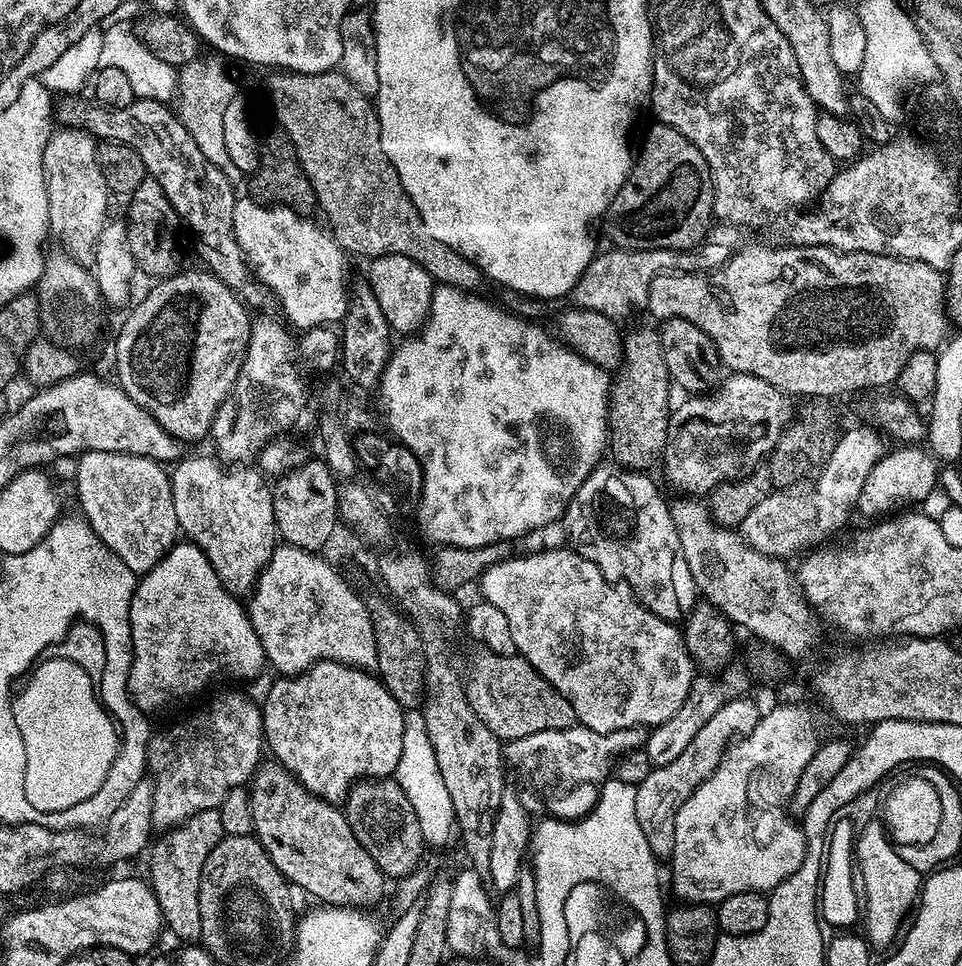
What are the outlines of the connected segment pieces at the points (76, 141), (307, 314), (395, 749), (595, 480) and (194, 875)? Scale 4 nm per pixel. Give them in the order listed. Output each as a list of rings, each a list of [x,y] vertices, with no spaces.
[[[61,127],[53,131],[44,151],[44,177],[50,206],[49,233],[61,249],[74,258],[83,268],[91,269],[95,262],[95,248],[99,235],[109,223],[108,200],[110,193],[106,178],[96,157],[96,137],[80,128]]]
[[[240,198],[236,201],[232,233],[238,246],[242,246],[242,254],[252,269],[253,276],[271,295],[272,292],[276,295],[281,310],[288,315],[287,323],[293,329],[300,328],[299,330],[339,325],[346,314],[349,293],[346,280],[344,284],[345,253],[336,245],[331,235],[325,229],[323,232],[312,218],[305,218],[292,208],[269,206],[255,198],[247,199]]]
[[[323,660],[299,676],[276,678],[268,697],[262,700],[264,742],[273,752],[275,763],[284,767],[300,785],[328,804],[339,805],[347,801],[353,784],[369,778],[388,778],[402,758],[402,734],[405,709],[386,690],[375,675],[367,671]]]
[[[597,466],[573,494],[562,517],[562,525],[568,531],[567,543],[573,552],[594,562],[602,574],[613,582],[623,582],[632,587],[636,599],[644,608],[663,620],[680,622],[698,603],[696,583],[686,566],[686,554],[682,554],[682,542],[678,542],[678,530],[672,521],[669,501],[664,501],[660,488],[651,480],[651,475],[629,472],[619,466]]]
[[[220,809],[202,810],[158,836],[147,853],[146,880],[156,895],[163,927],[167,931],[169,928],[178,939],[184,940],[180,942],[199,941],[202,913],[198,910],[198,886],[202,882],[202,866],[206,866],[206,858],[210,858],[210,850],[214,850],[214,846],[218,846],[218,842],[225,838]]]

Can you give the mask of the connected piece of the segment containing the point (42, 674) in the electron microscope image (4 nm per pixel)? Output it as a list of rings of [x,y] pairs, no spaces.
[[[49,657],[41,661],[27,677],[27,684],[13,697],[12,709],[14,710],[14,718],[19,720],[19,727],[24,734],[25,744],[28,745],[28,762],[27,766],[27,796],[31,797],[32,804],[42,812],[56,811],[63,807],[68,807],[75,804],[77,800],[85,799],[89,793],[100,784],[103,780],[104,772],[108,769],[108,763],[113,756],[113,730],[109,725],[109,720],[105,719],[105,713],[101,712],[101,707],[98,700],[98,692],[96,686],[92,683],[89,675],[77,663],[70,662],[68,659],[58,659]]]

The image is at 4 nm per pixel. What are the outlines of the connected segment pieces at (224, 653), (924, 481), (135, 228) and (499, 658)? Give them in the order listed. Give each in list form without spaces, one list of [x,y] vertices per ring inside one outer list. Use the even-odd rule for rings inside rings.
[[[177,542],[173,544],[170,551],[162,558],[162,562],[158,562],[158,566],[154,566],[151,572],[145,572],[139,577],[136,593],[132,595],[130,602],[130,630],[132,631],[132,665],[128,671],[128,695],[132,697],[137,708],[141,712],[151,713],[151,708],[156,708],[159,704],[164,704],[167,700],[186,698],[186,690],[196,691],[196,686],[202,682],[211,685],[215,680],[220,678],[236,678],[238,680],[252,680],[259,674],[263,668],[266,668],[264,659],[264,651],[262,650],[262,642],[258,638],[258,634],[252,625],[252,617],[246,611],[239,599],[233,596],[231,592],[226,591],[222,586],[222,582],[218,578],[218,574],[214,570],[214,566],[210,566],[210,562],[206,558],[206,554],[202,554],[202,550],[198,545],[191,542]]]
[[[902,446],[900,450],[889,451],[867,475],[866,483],[862,486],[856,503],[857,513],[880,518],[891,513],[894,507],[900,510],[917,505],[914,504],[916,502],[923,503],[932,489],[937,487],[939,473],[940,466],[937,466],[935,458],[920,449],[920,446]]]
[[[146,179],[138,190],[134,190],[128,204],[128,220],[126,229],[129,240],[130,253],[136,260],[136,267],[141,273],[145,272],[152,278],[167,278],[181,271],[180,248],[176,245],[176,231],[181,231],[182,221],[176,215],[170,198],[158,186],[154,179]]]
[[[479,650],[468,660],[468,665],[462,668],[464,693],[478,718],[502,742],[530,738],[530,734],[542,734],[542,730],[558,730],[571,728],[577,723],[574,706],[554,690],[530,662],[515,654],[502,654]]]

